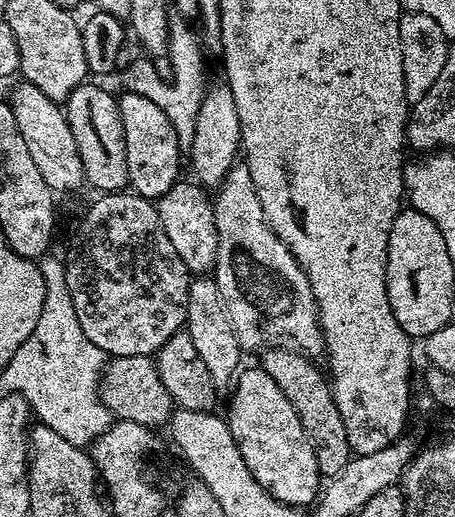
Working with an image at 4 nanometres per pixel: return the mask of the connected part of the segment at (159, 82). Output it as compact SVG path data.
M172 20L166 55L171 61L169 79L159 73L156 62L147 55L139 55L125 72L126 88L137 95L145 95L145 99L153 99L153 103L165 111L169 123L173 123L173 131L177 131L180 146L183 147L189 147L193 143L198 111L201 110L203 96L209 85L207 73L203 70L203 49L199 46L199 37L187 25L190 24L186 20Z

